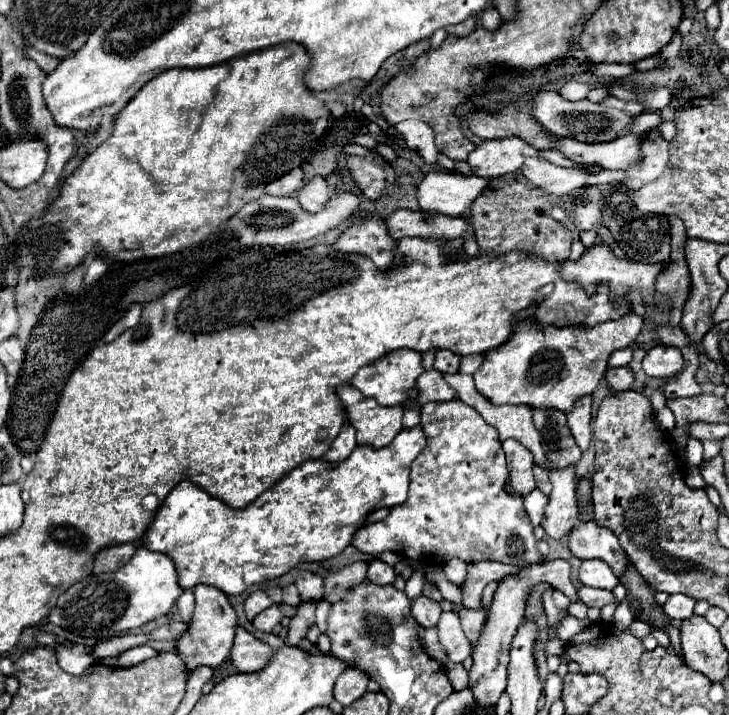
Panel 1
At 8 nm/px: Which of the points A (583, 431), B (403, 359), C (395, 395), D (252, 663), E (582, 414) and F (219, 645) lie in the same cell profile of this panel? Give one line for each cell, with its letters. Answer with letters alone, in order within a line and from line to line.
A E
B C
D
F

